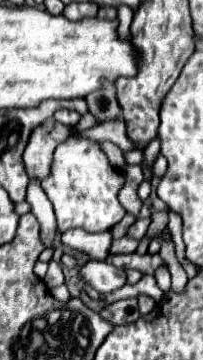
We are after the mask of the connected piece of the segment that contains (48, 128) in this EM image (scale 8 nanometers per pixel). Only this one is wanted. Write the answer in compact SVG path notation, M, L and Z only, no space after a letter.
M55 118L45 120L41 126L37 126L29 138L29 144L23 152L23 162L29 180L43 180L51 172L51 160L55 148L71 138L71 126L59 124Z

